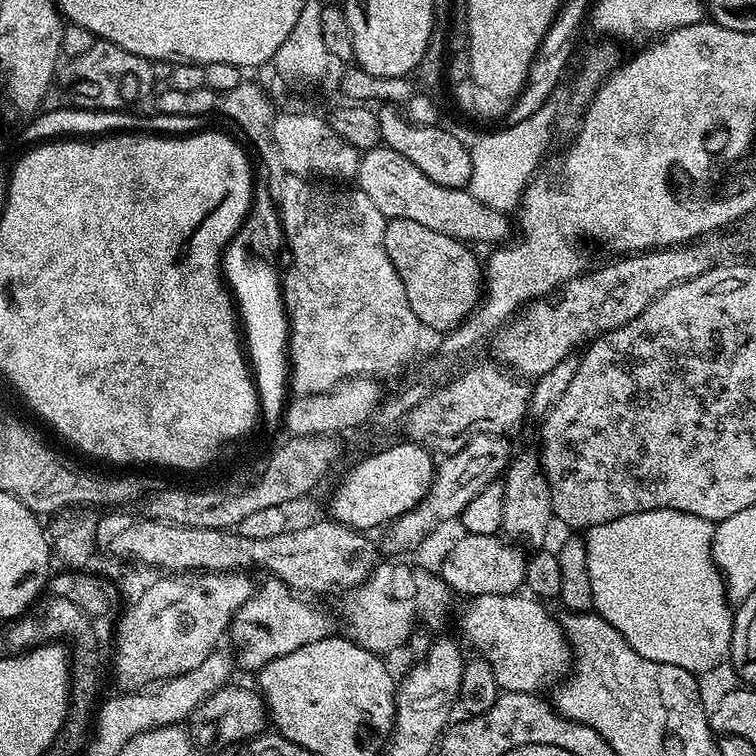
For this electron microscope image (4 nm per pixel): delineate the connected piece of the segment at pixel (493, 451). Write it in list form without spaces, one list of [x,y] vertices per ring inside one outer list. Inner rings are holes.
[[[478,434],[478,438],[470,438],[462,450],[452,456],[445,456],[436,464],[436,472],[432,476],[432,485],[428,493],[406,514],[391,521],[383,529],[384,548],[388,552],[404,552],[407,548],[416,548],[439,524],[447,520],[455,521],[466,510],[470,498],[474,498],[486,486],[497,483],[507,472],[510,463],[510,451],[503,435]]]

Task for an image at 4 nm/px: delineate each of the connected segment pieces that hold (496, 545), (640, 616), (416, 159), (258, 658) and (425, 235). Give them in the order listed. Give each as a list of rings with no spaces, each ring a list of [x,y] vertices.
[[[461,535],[461,540],[444,556],[438,567],[438,575],[453,593],[461,592],[464,598],[475,598],[482,594],[506,594],[511,596],[524,588],[524,575],[528,556],[523,547],[494,536]]]
[[[669,508],[646,510],[638,514],[626,514],[617,520],[611,520],[605,524],[594,524],[587,529],[583,542],[588,554],[592,608],[597,616],[601,616],[606,622],[610,622],[610,626],[614,626],[618,630],[618,634],[622,634],[622,638],[626,638],[626,642],[630,642],[630,646],[634,646],[634,650],[638,650],[638,654],[642,654],[642,658],[650,658],[650,662],[666,662],[670,666],[682,666],[682,670],[693,674],[708,672],[711,668],[718,667],[723,660],[725,663],[729,659],[732,651],[734,608],[728,599],[728,592],[724,588],[724,576],[716,569],[716,563],[712,557],[713,531],[713,521]]]
[[[384,106],[381,109],[376,112],[376,116],[380,123],[381,141],[387,147],[398,150],[402,158],[410,158],[410,162],[414,162],[414,166],[418,166],[426,178],[438,182],[438,186],[467,188],[472,169],[472,154],[467,143],[463,144],[454,133],[447,132],[444,126],[410,122],[399,107]]]
[[[268,576],[265,581],[232,616],[230,640],[232,636],[233,642],[240,644],[239,667],[241,664],[244,668],[259,670],[274,662],[274,658],[282,658],[282,654],[294,654],[294,650],[301,646],[310,646],[310,642],[318,642],[334,632],[330,613],[315,608],[308,601],[311,599],[293,592],[277,576]]]
[[[388,220],[384,241],[386,254],[390,254],[390,262],[394,262],[394,270],[406,286],[406,302],[425,329],[447,334],[467,320],[480,303],[486,285],[482,260],[465,241],[426,230],[426,226],[409,220]]]

